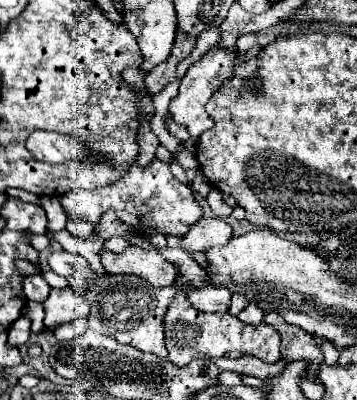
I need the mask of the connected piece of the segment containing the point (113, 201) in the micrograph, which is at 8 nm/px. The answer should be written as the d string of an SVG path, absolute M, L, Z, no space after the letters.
M154 158L146 168L136 166L136 164L130 166L130 168L124 172L122 178L118 178L116 182L112 182L112 184L106 186L106 188L82 190L82 194L66 194L66 196L60 196L58 200L60 200L62 208L66 210L68 220L86 220L86 222L90 222L92 226L98 226L100 216L102 216L108 208L112 208L112 210L116 212L118 220L122 220L124 224L128 224L132 230L134 230L134 224L138 224L138 230L140 230L140 232L144 232L144 230L148 228L148 230L156 230L156 232L160 232L160 234L164 234L164 236L176 236L176 238L186 236L188 228L190 228L192 224L196 224L196 222L204 216L202 206L200 206L200 202L196 200L196 196L192 194L190 186L188 186L188 184L182 184L182 182L178 182L178 180L174 180L168 162L162 162L162 160L158 160L158 158Z

